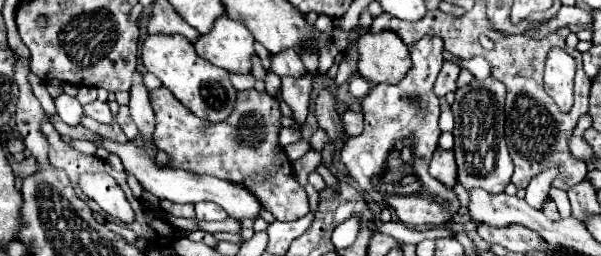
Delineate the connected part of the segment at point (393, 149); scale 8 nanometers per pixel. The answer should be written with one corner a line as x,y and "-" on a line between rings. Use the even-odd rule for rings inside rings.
425,36
417,44
413,44
409,48
409,52
413,56
413,66
409,68
409,72
393,86
391,84
377,84
363,98
365,130
361,136
355,136
355,138
349,138
347,142
343,142
343,148
341,148
341,162
347,166
351,178
369,196
369,200
389,204
403,224
413,224
413,226
421,226
421,224
447,226
453,222
453,216
461,208
461,202
459,202
455,190
443,186
437,178
433,178
427,172
431,156
437,148
439,134
441,134
441,130
437,126
437,122
439,122
439,98
433,92
435,78
443,66
443,52
441,50
443,50
443,40
435,38
435,36
-
405,138
407,138
407,164
401,158

